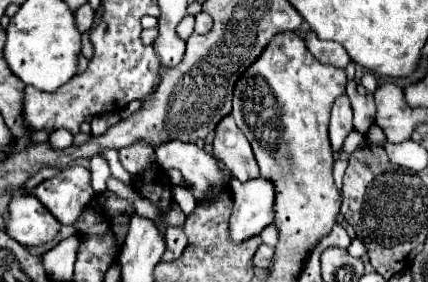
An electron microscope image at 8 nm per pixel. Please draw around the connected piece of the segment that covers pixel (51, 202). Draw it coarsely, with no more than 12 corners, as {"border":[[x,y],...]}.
{"border":[[70,165],[34,195],[60,225],[94,197],[90,171]]}

